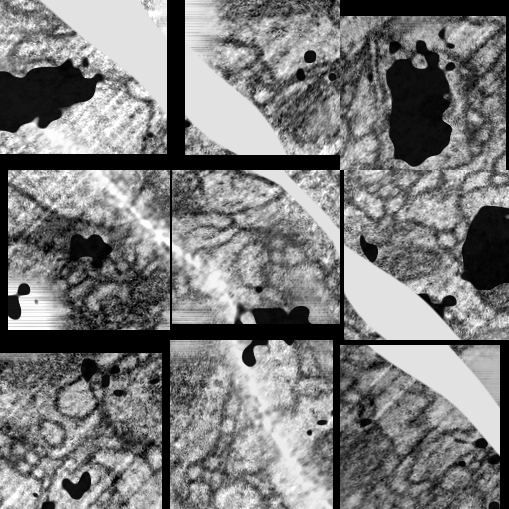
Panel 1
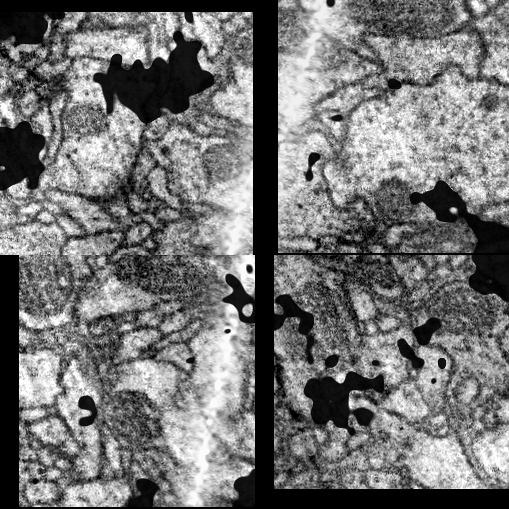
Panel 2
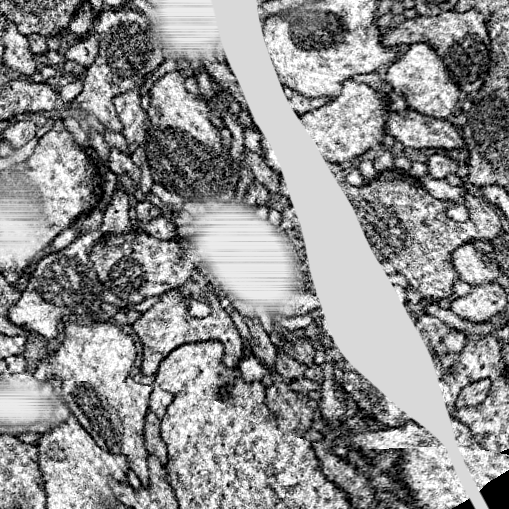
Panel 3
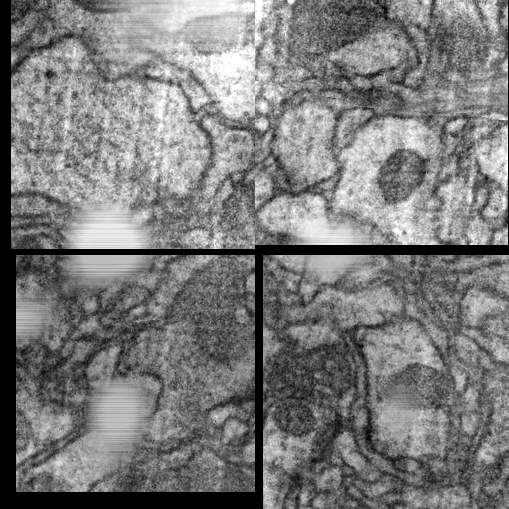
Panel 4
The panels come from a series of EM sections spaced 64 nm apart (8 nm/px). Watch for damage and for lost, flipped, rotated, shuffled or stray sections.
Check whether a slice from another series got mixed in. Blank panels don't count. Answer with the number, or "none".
none

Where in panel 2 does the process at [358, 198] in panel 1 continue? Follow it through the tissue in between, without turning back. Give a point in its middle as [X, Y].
[133, 236]

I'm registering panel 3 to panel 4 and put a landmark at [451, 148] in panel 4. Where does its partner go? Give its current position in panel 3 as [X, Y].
[265, 5]

